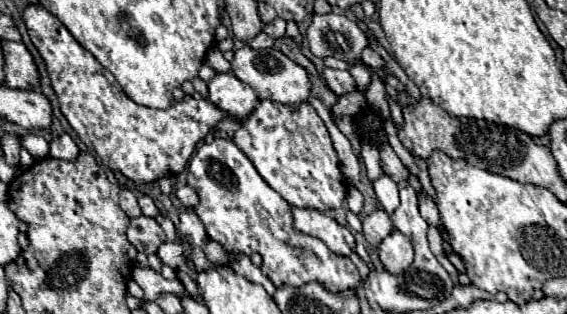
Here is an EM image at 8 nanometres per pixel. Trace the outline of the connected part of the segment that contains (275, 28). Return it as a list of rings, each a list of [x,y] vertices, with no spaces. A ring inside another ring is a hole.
[[[277,17],[277,19],[273,19],[271,23],[267,23],[265,27],[263,27],[263,31],[265,33],[269,33],[273,39],[279,39],[279,37],[285,37],[285,19],[281,19],[281,17]]]

